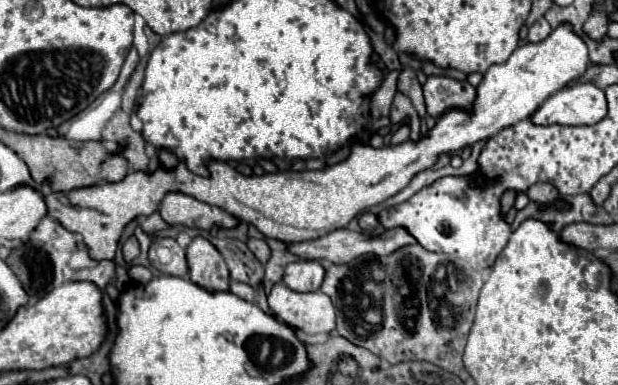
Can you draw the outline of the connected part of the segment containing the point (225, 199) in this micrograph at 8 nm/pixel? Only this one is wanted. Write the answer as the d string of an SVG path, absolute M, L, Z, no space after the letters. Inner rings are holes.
M561 23L549 33L547 39L539 43L525 43L517 47L505 63L491 65L477 87L471 111L447 109L447 113L437 119L435 127L429 129L419 141L409 139L381 149L355 141L351 143L351 155L327 169L267 173L263 177L245 177L221 161L213 161L209 165L211 177L191 173L183 161L177 169L157 169L153 175L135 171L127 162L127 177L119 183L101 181L93 187L73 189L65 195L49 193L45 195L45 201L51 217L55 217L65 229L83 235L91 257L97 261L115 259L123 227L139 215L155 213L161 199L169 191L181 191L203 203L215 205L229 215L255 225L265 237L279 239L283 243L309 241L347 227L349 221L365 209L397 195L413 179L413 175L433 167L439 155L469 147L477 141L493 137L521 119L531 117L547 97L579 79L587 67L587 43L573 31L571 23ZM61 199L67 199L71 205L63 205Z

